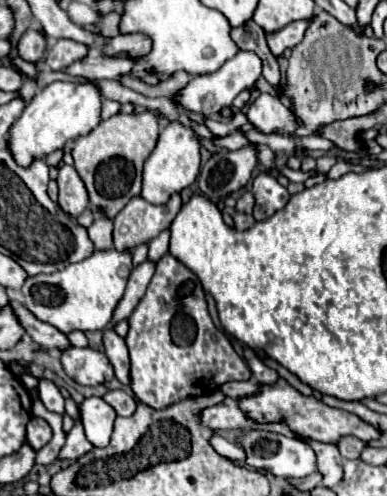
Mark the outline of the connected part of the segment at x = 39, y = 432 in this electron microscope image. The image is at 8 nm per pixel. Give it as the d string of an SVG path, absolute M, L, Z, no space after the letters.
M33 416L27 424L27 444L37 452L41 450L49 440L51 440L53 432L51 432L51 426L43 420L43 418L37 418Z

